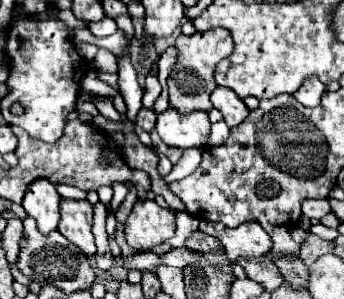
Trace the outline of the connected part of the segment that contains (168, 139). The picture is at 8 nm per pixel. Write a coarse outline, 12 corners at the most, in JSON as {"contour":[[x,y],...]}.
{"contour":[[168,107],[156,119],[166,145],[202,147],[210,133],[204,111]]}

